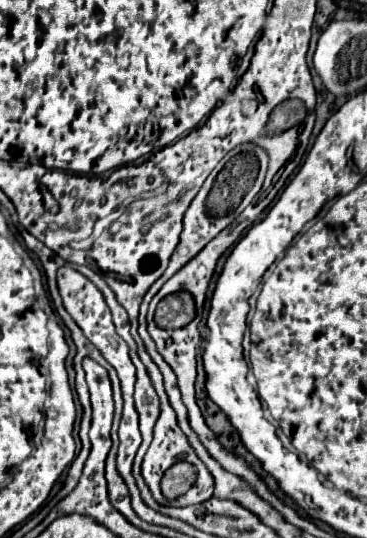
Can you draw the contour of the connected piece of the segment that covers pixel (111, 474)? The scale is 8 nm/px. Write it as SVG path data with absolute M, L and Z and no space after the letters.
M115 434L113 440L113 446L109 450L109 456L107 456L107 462L105 462L105 480L107 480L107 492L109 492L109 502L113 504L113 498L117 496L119 492L119 478L117 476L117 470L115 470L115 454L117 454L117 446L119 446L119 438Z

